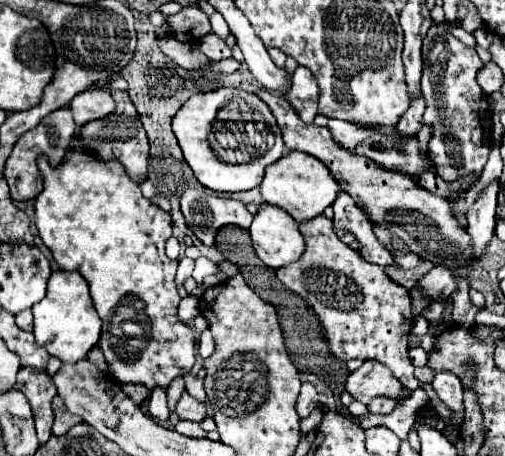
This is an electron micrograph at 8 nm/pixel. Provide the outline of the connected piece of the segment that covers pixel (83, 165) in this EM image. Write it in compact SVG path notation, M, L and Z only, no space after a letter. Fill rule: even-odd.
M72 138L72 148L56 166L46 156L38 158L44 190L36 196L36 228L62 270L80 272L88 286L98 316L102 320L100 348L110 364L110 374L118 382L166 388L176 376L184 376L194 366L194 332L176 318L180 304L174 286L176 260L164 254L164 244L172 236L172 218L166 210L144 198L138 184L128 178L118 160L102 160L90 150L82 150L82 138ZM124 318L136 320L144 334L126 336L120 330ZM126 358L156 372L112 372L112 362Z

